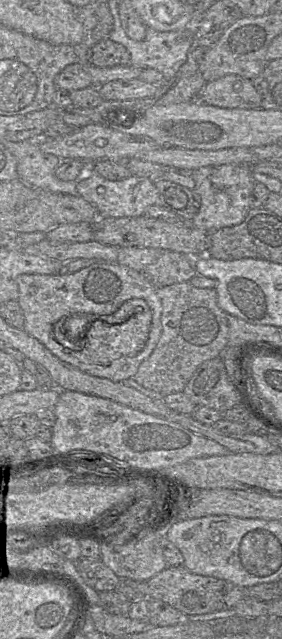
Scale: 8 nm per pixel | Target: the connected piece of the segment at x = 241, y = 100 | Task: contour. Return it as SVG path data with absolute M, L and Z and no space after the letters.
M228 74L205 83L196 99L220 108L258 109L263 98L264 96L256 91L251 80Z

